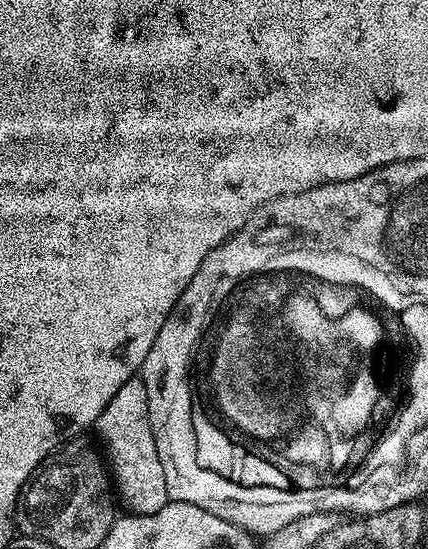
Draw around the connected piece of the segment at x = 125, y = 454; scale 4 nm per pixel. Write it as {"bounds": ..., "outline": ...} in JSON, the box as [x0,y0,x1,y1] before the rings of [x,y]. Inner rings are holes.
{"bounds":[94,378,166,516],"outline":[[[133,378],[110,398],[106,410],[96,419],[94,432],[100,435],[102,443],[108,447],[106,460],[110,465],[110,475],[114,481],[118,500],[133,516],[149,516],[162,508],[166,495],[162,461],[157,459],[156,447],[150,434],[150,410],[146,402],[144,381]]]}

